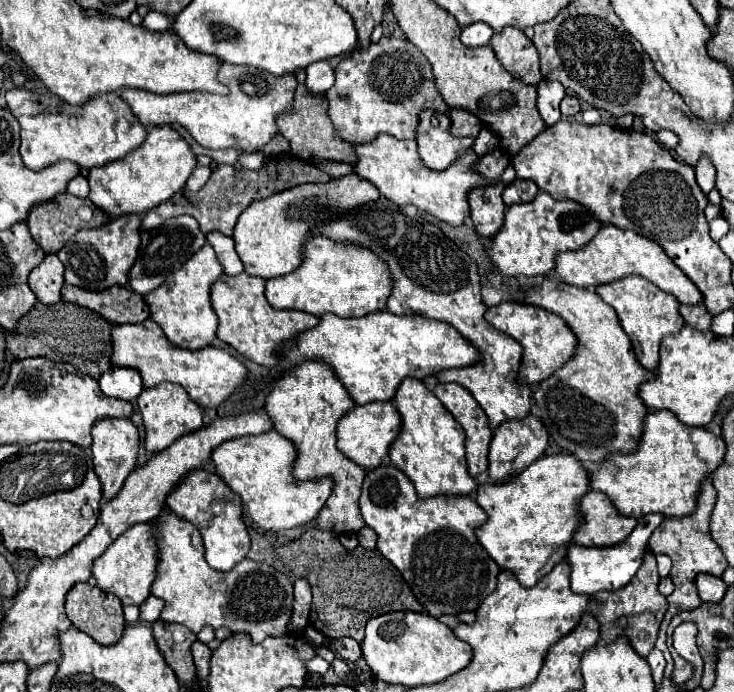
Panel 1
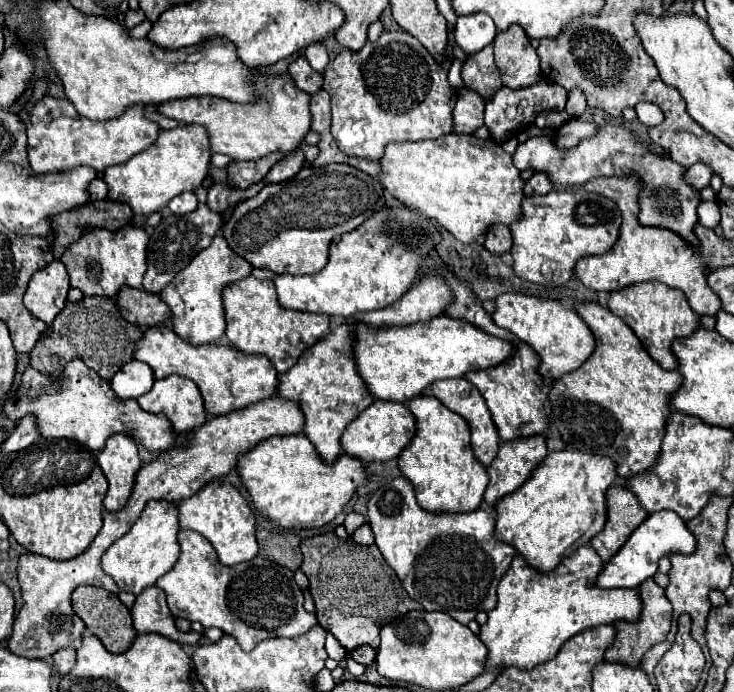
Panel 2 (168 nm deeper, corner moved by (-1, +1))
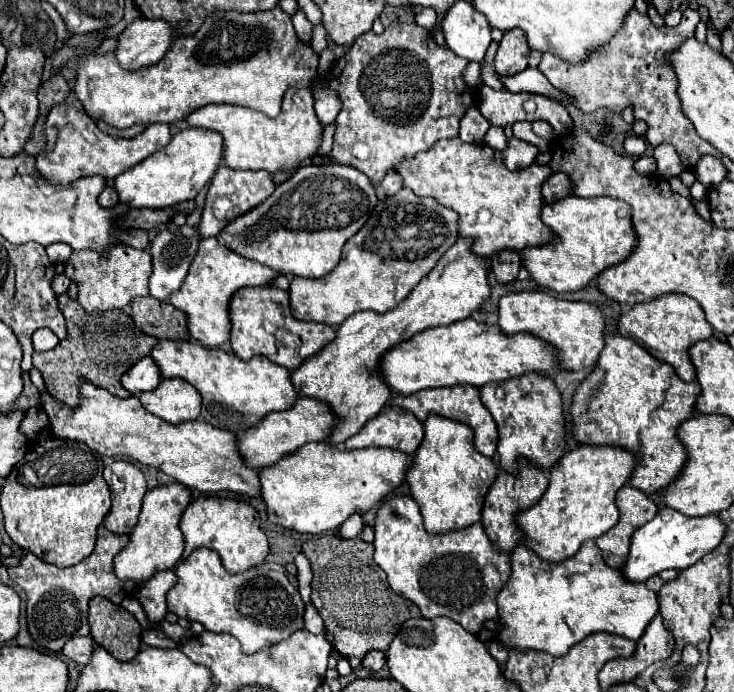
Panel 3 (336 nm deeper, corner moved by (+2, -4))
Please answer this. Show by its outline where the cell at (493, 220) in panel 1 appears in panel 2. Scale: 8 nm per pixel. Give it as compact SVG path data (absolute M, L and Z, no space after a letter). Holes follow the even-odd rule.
M492 224L488 226L486 234L484 234L484 246L486 250L490 250L492 254L504 254L510 250L512 246L512 236L510 236L510 230L508 226L498 226L498 224Z

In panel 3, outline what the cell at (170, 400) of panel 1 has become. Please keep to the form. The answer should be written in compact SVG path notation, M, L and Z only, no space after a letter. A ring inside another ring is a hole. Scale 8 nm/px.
M163 379L157 389L139 393L139 401L167 423L193 421L201 411L201 395L185 379Z

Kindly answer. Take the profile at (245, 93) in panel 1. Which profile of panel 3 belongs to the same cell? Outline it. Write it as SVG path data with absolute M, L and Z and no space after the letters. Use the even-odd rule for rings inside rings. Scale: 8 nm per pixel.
M291 87L283 99L283 111L277 119L271 119L263 113L245 107L233 105L213 105L201 107L201 111L193 111L189 119L185 119L189 127L205 127L219 131L225 139L225 163L231 169L265 169L269 173L279 171L295 171L305 159L317 155L323 125L317 121L313 109L311 89L295 89Z

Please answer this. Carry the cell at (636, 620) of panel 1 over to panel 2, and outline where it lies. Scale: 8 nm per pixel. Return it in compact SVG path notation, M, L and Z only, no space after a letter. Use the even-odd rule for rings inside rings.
M648 578L644 584L638 586L638 596L642 600L642 612L636 622L614 622L612 626L616 628L616 638L604 652L606 662L622 662L628 666L638 666L644 652L654 646L656 642L662 642L664 636L670 630L670 616L672 616L672 606L664 594L664 588L660 588L654 578Z

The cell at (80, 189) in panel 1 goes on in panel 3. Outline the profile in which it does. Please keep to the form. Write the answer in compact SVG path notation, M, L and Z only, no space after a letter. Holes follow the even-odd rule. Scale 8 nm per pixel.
M105 187L105 191L99 195L99 203L101 207L113 207L119 203L119 195L113 187Z

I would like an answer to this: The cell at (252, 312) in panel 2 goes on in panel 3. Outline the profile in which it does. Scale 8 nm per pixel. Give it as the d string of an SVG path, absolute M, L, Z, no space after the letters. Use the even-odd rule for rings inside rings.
M257 287L237 291L231 299L229 315L233 323L231 347L233 353L243 361L255 355L265 355L273 363L293 371L307 357L319 353L327 343L335 339L335 329L325 323L297 321L289 309L289 293L277 287Z

